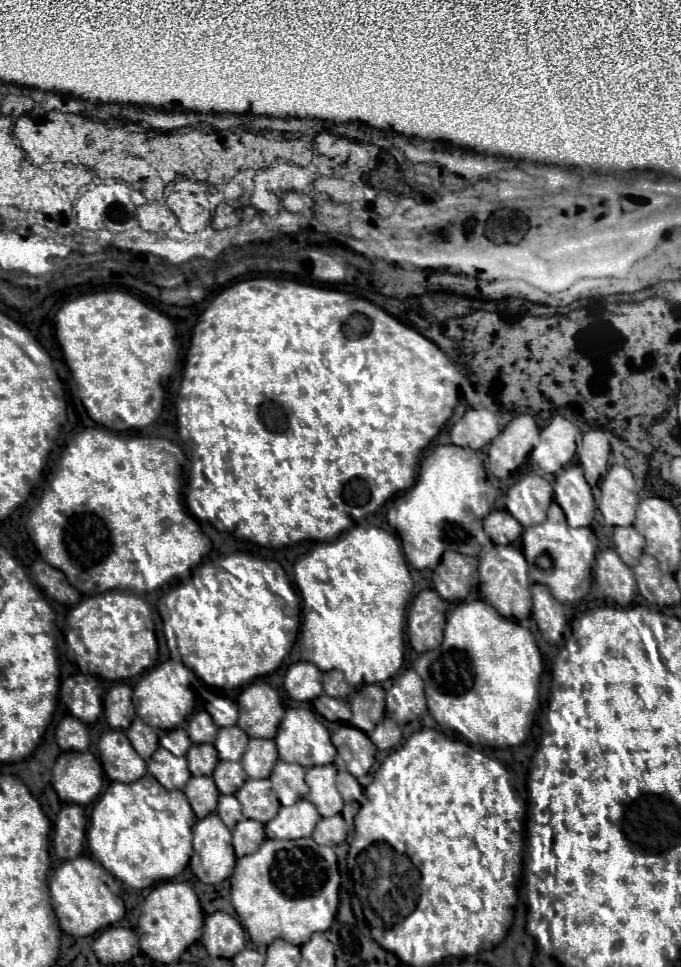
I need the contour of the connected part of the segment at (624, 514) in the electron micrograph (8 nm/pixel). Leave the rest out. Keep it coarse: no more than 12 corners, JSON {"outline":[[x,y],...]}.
{"outline":[[624,466],[602,484],[600,512],[608,526],[632,526],[638,486]]}

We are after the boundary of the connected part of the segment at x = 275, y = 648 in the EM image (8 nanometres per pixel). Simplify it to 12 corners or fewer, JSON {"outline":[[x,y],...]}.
{"outline":[[242,552],[165,591],[167,646],[208,686],[274,672],[300,598]]}

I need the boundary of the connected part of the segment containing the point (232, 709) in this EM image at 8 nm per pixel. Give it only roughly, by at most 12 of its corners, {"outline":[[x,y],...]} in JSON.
{"outline":[[214,696],[206,710],[216,726],[234,726],[238,706],[230,698]]}

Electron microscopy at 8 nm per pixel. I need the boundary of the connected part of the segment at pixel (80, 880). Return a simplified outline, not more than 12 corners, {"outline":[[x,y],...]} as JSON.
{"outline":[[90,856],[62,862],[52,908],[70,936],[124,918],[118,882]]}

